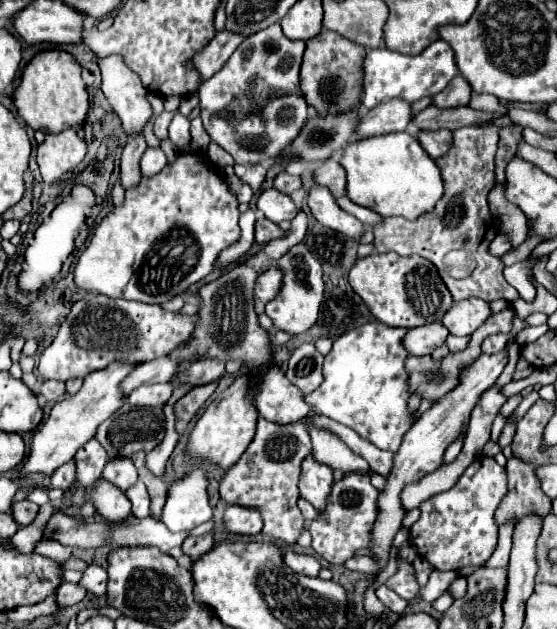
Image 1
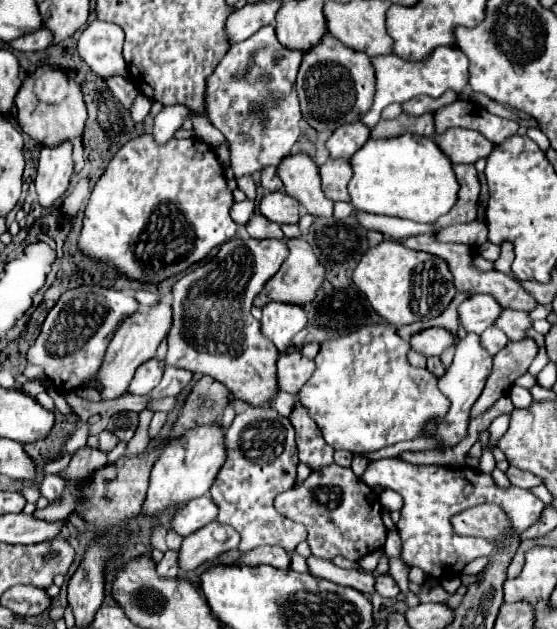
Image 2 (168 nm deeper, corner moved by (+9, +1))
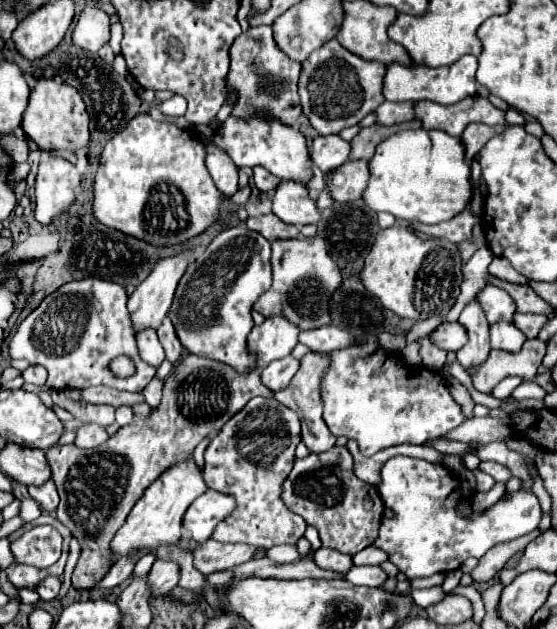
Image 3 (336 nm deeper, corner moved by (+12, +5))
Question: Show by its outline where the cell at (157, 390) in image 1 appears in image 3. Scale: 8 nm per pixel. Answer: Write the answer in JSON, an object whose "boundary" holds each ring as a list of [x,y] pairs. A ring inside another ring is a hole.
{"boundary":[[[146,328],[144,332],[136,334],[136,342],[138,342],[138,350],[144,362],[148,362],[150,366],[160,366],[164,360],[164,348],[156,336],[156,330]]]}

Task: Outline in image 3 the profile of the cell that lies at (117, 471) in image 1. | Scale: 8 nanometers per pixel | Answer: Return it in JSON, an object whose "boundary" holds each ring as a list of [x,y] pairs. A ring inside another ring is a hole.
{"boundary":[[[52,392],[52,400],[54,400],[56,406],[66,408],[82,424],[102,424],[102,426],[108,426],[108,424],[114,422],[114,406],[90,404],[90,402],[84,402],[84,400],[72,400],[64,392]]]}

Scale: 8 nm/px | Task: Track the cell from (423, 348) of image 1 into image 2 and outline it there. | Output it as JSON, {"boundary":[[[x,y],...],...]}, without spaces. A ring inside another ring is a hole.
{"boundary":[[[425,328],[411,336],[411,350],[423,356],[439,356],[449,344],[453,344],[453,336],[445,328]]]}

